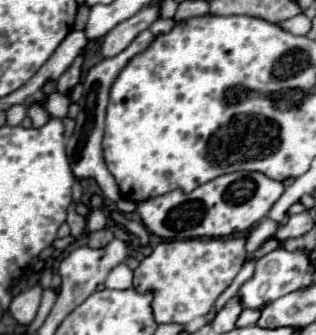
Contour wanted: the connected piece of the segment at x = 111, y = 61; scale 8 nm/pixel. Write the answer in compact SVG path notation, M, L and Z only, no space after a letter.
M143 31L119 55L103 59L95 67L89 69L89 73L85 75L85 81L83 81L83 95L79 99L79 115L75 119L75 129L73 129L73 135L67 139L67 157L69 157L69 165L71 165L71 171L73 171L75 179L79 179L79 181L95 179L99 183L103 195L109 201L113 201L113 203L121 199L121 193L117 189L117 183L115 183L113 175L105 167L103 151L101 151L101 139L103 139L103 125L105 125L105 109L107 109L107 101L109 101L109 89L111 89L113 81L117 79L117 75L121 73L121 69L129 63L129 59L135 57L137 53L145 51L153 39L155 39L153 33Z

